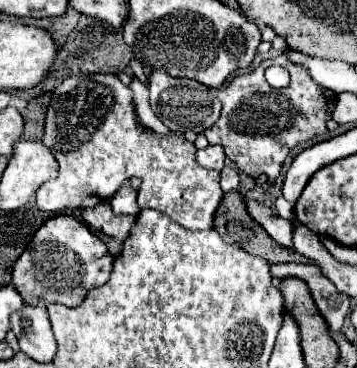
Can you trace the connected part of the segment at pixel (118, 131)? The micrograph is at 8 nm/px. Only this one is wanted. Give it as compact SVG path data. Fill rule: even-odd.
M92 73L92 75L76 75L76 77L64 79L52 93L52 101L46 111L46 129L44 129L42 143L46 143L46 147L52 151L52 155L56 157L60 165L58 177L42 183L42 187L36 191L36 205L42 211L56 213L62 209L94 207L100 201L106 201L108 197L112 197L126 179L140 177L142 179L142 185L138 189L140 209L146 209L146 207L158 209L190 231L212 229L214 211L224 195L218 185L218 171L200 167L194 159L196 147L188 143L180 133L172 137L160 137L154 131L142 131L136 123L132 91L130 87L122 85L116 79L116 75Z

